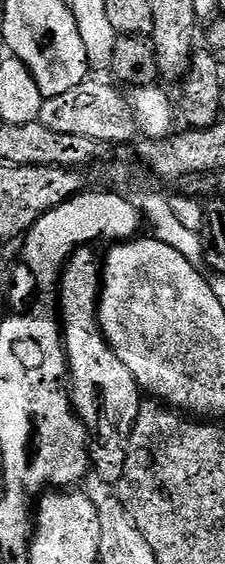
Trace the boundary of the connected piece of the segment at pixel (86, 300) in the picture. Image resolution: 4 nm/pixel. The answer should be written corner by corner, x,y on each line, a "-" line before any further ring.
92,245
73,250
62,267
59,279
61,314
59,321
65,339
65,357
68,373
73,378
71,401
78,418
85,425
89,461
103,481
116,484
123,476
127,460
129,438
139,416
143,401
141,385
131,376
127,364
119,360
109,348
101,332
97,308
101,300
101,267
99,254

